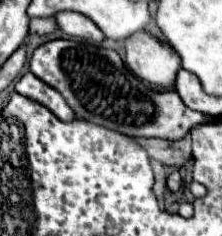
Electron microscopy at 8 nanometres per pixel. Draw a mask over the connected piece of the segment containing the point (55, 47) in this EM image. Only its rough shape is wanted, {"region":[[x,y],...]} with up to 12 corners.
{"region":[[35,49],[31,73],[79,119],[175,141],[205,115],[151,91],[113,49]]}

